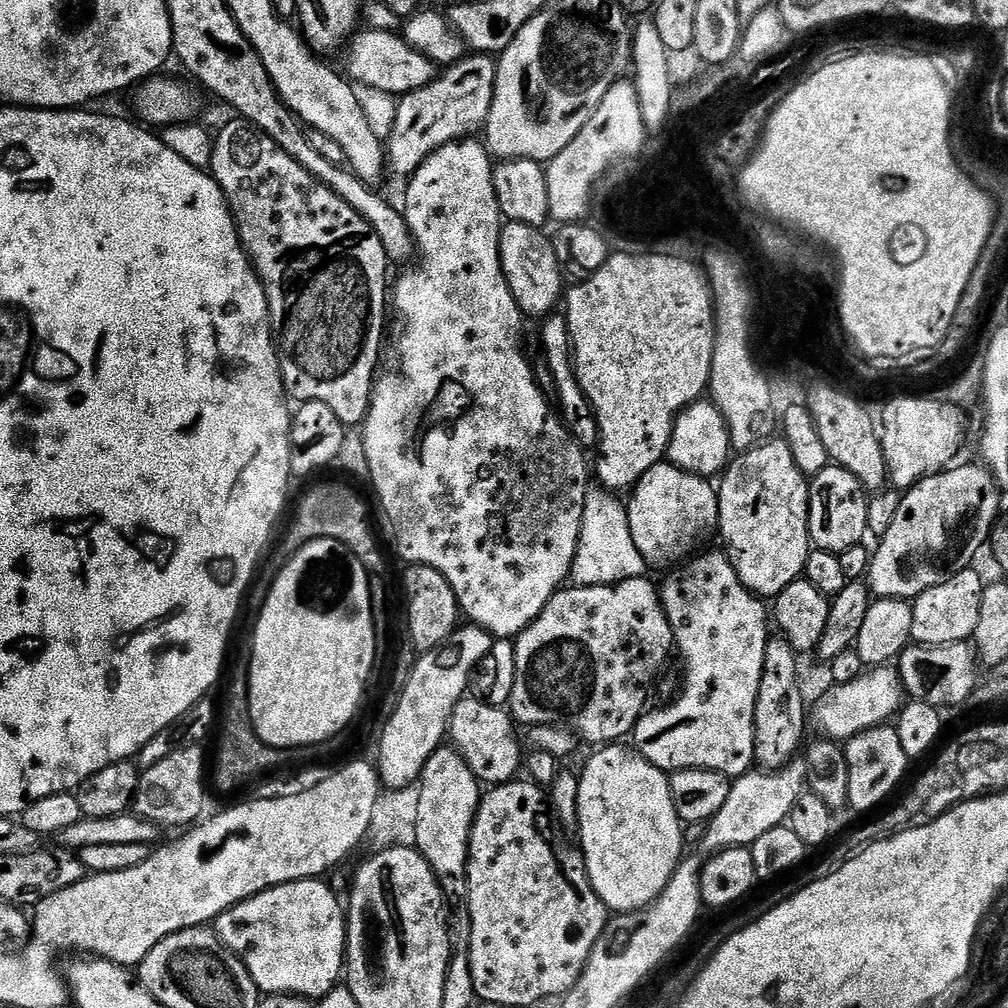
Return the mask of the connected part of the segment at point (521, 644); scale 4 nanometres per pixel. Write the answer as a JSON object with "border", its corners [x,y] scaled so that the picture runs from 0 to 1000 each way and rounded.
{"border":[[[634,571],[628,575],[619,575],[615,579],[594,579],[588,583],[572,583],[570,581],[557,582],[556,586],[549,589],[546,597],[534,609],[534,613],[525,623],[521,623],[515,631],[511,632],[512,645],[512,676],[510,677],[506,706],[513,715],[516,714],[523,720],[533,718],[559,718],[567,723],[576,735],[584,734],[587,740],[602,740],[608,736],[615,736],[630,722],[635,711],[640,709],[643,698],[643,686],[655,667],[655,658],[663,651],[663,639],[667,635],[667,623],[659,608],[659,599],[655,595],[655,583],[647,580],[643,573]]]}

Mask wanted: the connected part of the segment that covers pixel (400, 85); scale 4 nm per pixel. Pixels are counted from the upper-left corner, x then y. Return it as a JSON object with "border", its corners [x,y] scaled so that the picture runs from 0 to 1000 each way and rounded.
{"border":[[[363,30],[349,50],[348,73],[357,81],[383,93],[398,95],[428,83],[435,75],[434,64],[425,60],[394,33]]]}

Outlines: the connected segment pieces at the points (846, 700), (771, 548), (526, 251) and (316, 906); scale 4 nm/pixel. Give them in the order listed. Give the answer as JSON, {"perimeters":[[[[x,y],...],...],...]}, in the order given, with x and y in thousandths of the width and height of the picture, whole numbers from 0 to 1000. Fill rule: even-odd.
{"perimeters":[[[[869,661],[847,677],[828,680],[814,694],[809,695],[810,714],[817,721],[818,731],[829,736],[840,736],[844,730],[884,715],[895,701],[893,690],[895,680],[892,670],[884,662]]],[[[767,435],[742,448],[733,449],[713,473],[712,528],[718,531],[718,540],[722,543],[720,551],[726,557],[732,573],[751,592],[769,593],[776,585],[780,585],[780,581],[798,570],[800,554],[804,547],[802,482],[803,477],[791,464],[785,444],[774,435]]],[[[501,221],[496,228],[496,263],[500,266],[500,275],[512,297],[512,303],[521,314],[538,313],[553,309],[552,301],[557,301],[562,290],[560,274],[556,271],[558,259],[552,252],[549,239],[540,235],[535,226],[521,222]]],[[[317,871],[308,873],[294,873],[291,877],[277,877],[275,881],[266,881],[262,885],[258,885],[254,889],[249,889],[248,892],[234,897],[226,904],[215,909],[212,914],[212,924],[217,929],[226,941],[239,952],[244,958],[246,965],[250,967],[250,972],[254,975],[255,980],[262,986],[287,985],[291,988],[299,988],[303,990],[320,990],[323,985],[334,979],[336,970],[343,960],[343,901],[327,882],[321,878],[322,874]]]]}

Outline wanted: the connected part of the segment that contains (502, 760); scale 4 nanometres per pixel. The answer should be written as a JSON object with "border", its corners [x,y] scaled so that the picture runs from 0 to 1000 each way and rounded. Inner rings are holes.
{"border":[[[461,692],[454,696],[454,700],[450,700],[446,734],[473,775],[491,780],[513,773],[512,765],[518,762],[518,748],[516,752],[516,738],[508,727],[508,718],[510,719],[509,711],[499,701],[481,698],[473,692]]]}

